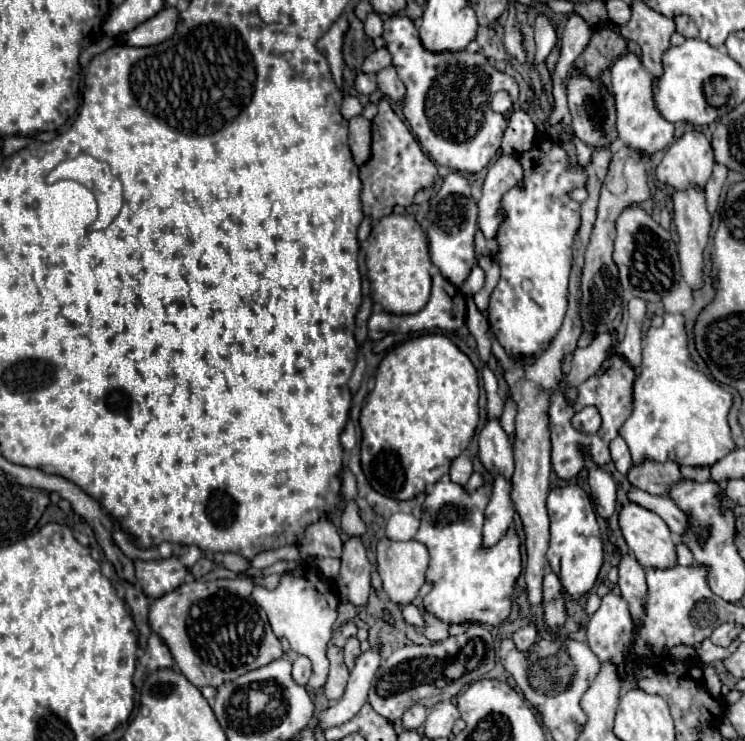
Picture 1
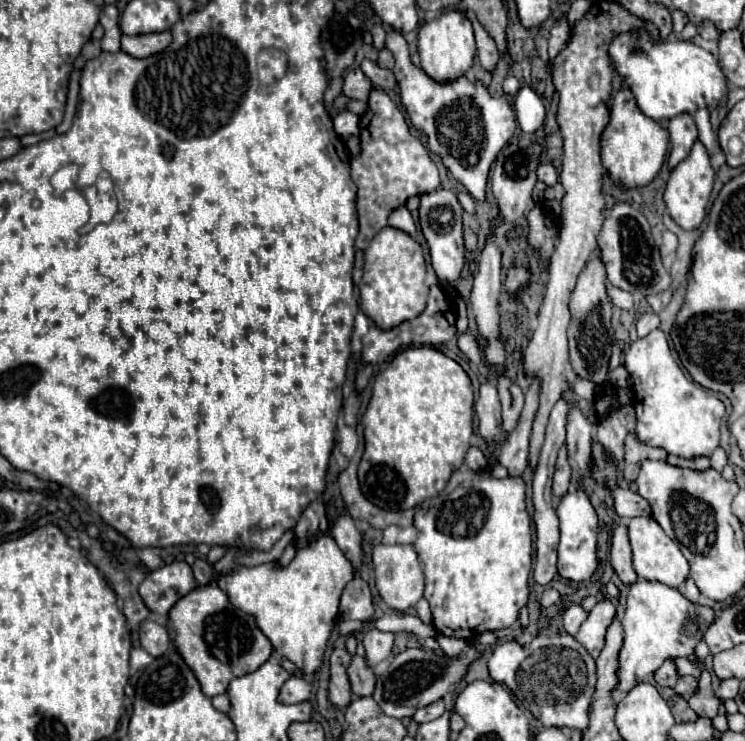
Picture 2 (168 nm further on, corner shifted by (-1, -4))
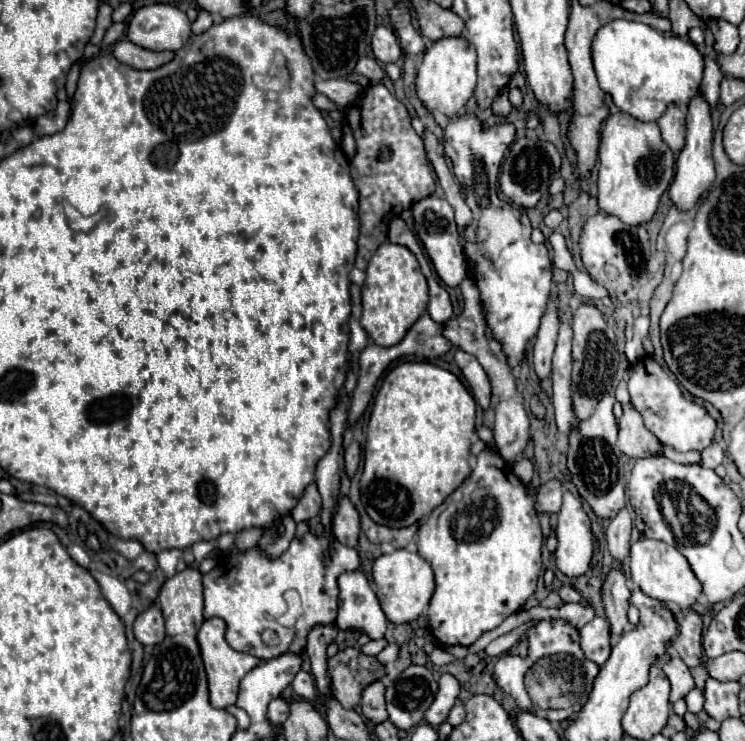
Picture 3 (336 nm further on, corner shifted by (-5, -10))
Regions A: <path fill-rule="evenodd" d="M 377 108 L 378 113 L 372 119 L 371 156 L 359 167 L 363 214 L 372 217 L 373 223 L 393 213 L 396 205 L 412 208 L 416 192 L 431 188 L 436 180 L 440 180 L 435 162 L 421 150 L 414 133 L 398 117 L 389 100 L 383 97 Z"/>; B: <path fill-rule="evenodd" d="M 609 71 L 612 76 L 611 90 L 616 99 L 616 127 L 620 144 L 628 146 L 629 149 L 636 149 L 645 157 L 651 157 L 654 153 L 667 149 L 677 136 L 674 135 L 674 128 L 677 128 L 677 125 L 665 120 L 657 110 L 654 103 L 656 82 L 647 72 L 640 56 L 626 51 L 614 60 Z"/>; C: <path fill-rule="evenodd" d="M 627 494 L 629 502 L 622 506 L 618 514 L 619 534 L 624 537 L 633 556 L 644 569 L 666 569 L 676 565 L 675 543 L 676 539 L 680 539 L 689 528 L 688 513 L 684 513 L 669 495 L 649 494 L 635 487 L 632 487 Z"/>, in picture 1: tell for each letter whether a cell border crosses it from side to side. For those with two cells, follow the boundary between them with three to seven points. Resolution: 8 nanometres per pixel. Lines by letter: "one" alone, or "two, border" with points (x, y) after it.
A: one
B: one
C: two, border (629, 501), (638, 503), (653, 511), (676, 538)

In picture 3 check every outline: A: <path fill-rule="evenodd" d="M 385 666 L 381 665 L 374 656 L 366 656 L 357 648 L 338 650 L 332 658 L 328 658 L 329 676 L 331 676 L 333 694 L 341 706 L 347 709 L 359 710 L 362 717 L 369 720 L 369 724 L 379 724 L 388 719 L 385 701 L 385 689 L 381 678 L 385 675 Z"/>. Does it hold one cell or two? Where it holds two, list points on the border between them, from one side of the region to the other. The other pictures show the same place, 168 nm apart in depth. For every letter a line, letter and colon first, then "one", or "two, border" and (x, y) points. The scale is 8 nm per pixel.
A: two, border (380, 679), (374, 679), (362, 690), (358, 708)

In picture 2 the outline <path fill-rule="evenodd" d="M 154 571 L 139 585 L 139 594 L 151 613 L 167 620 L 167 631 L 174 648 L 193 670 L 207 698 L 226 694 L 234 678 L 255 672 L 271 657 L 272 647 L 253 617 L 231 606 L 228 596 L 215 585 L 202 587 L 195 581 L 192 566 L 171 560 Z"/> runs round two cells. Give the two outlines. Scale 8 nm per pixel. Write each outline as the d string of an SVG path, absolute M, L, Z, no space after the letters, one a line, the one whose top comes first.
M171 560L154 571L148 571L147 577L139 585L139 594L151 613L168 619L169 611L183 595L200 587L193 576L192 566L187 562Z
M212 584L197 587L189 594L183 595L175 603L173 609L169 611L166 627L167 631L170 632L170 639L172 639L174 648L178 650L181 657L185 659L186 664L193 670L193 674L195 674L197 681L201 685L203 694L210 699L214 696L226 694L229 683L234 678L255 672L261 664L267 662L271 657L271 644L257 627L255 619L249 614L233 608L229 603L227 594Z

